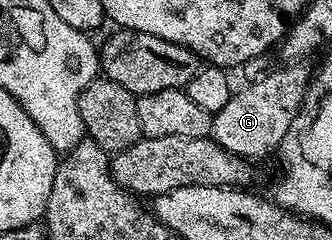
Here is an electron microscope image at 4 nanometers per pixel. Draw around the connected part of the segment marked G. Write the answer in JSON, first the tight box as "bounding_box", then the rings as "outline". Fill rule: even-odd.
{"bounding_box":[212,60,311,159],"outline":[[[304,60],[282,64],[282,69],[251,82],[246,89],[238,88],[227,99],[223,111],[213,114],[212,140],[242,159],[276,154],[287,135],[287,127],[291,127],[294,113],[305,102],[305,93],[309,90],[311,69],[305,64]]]}

